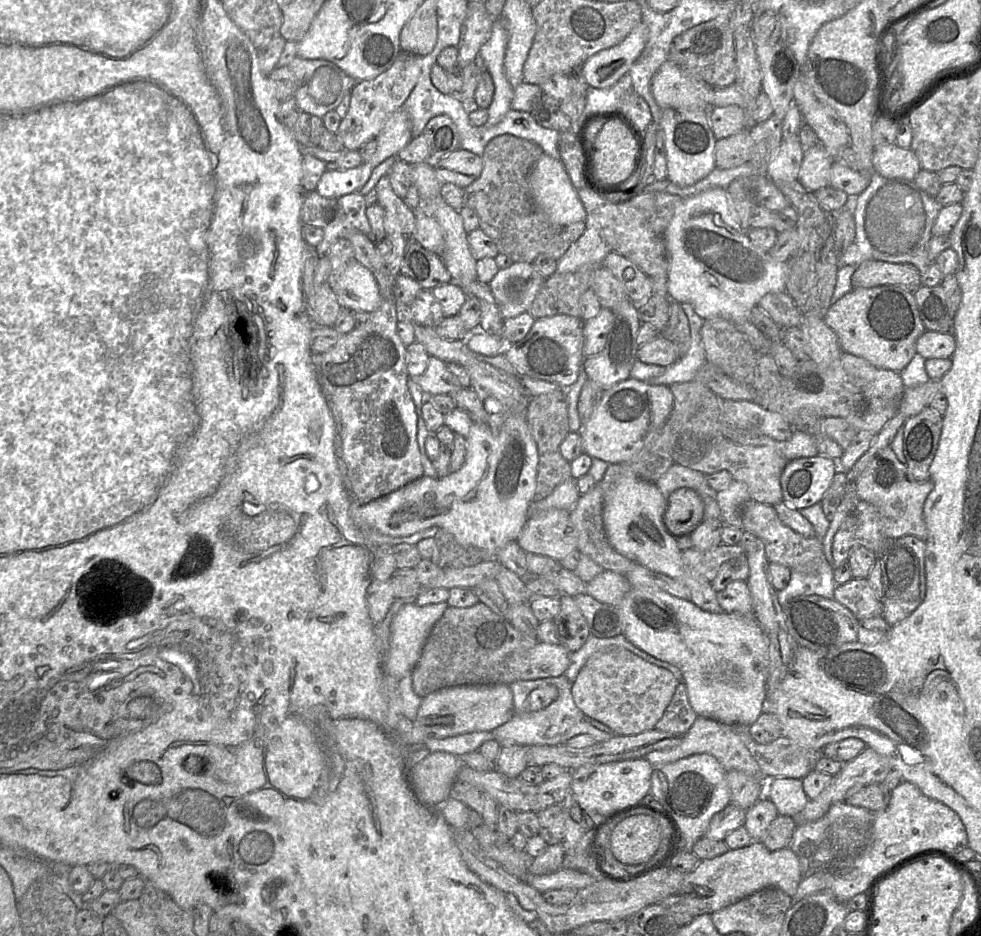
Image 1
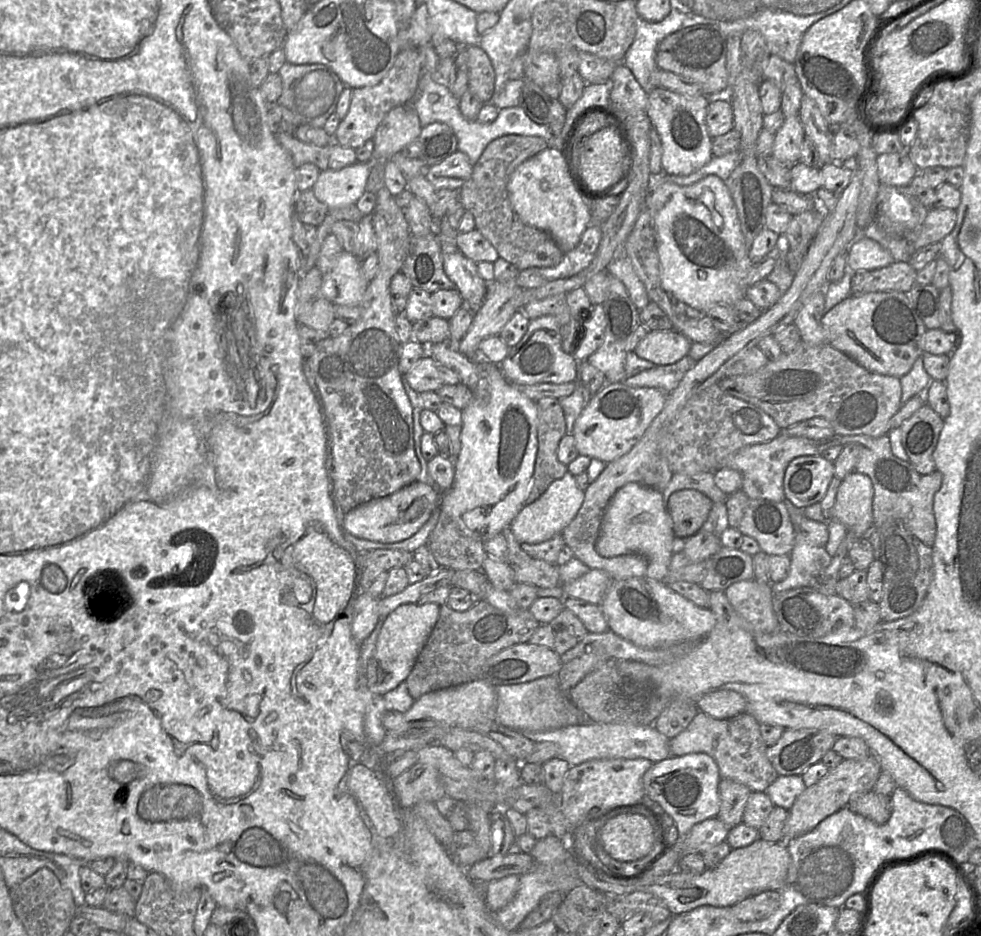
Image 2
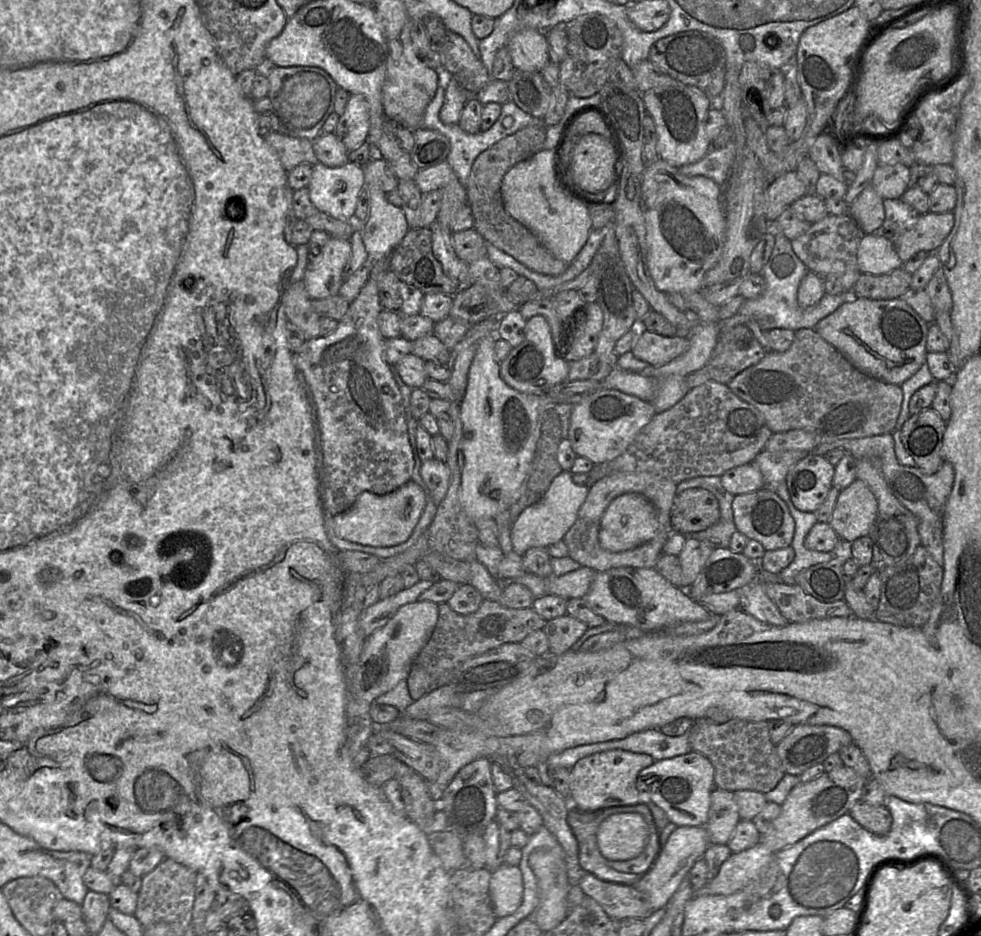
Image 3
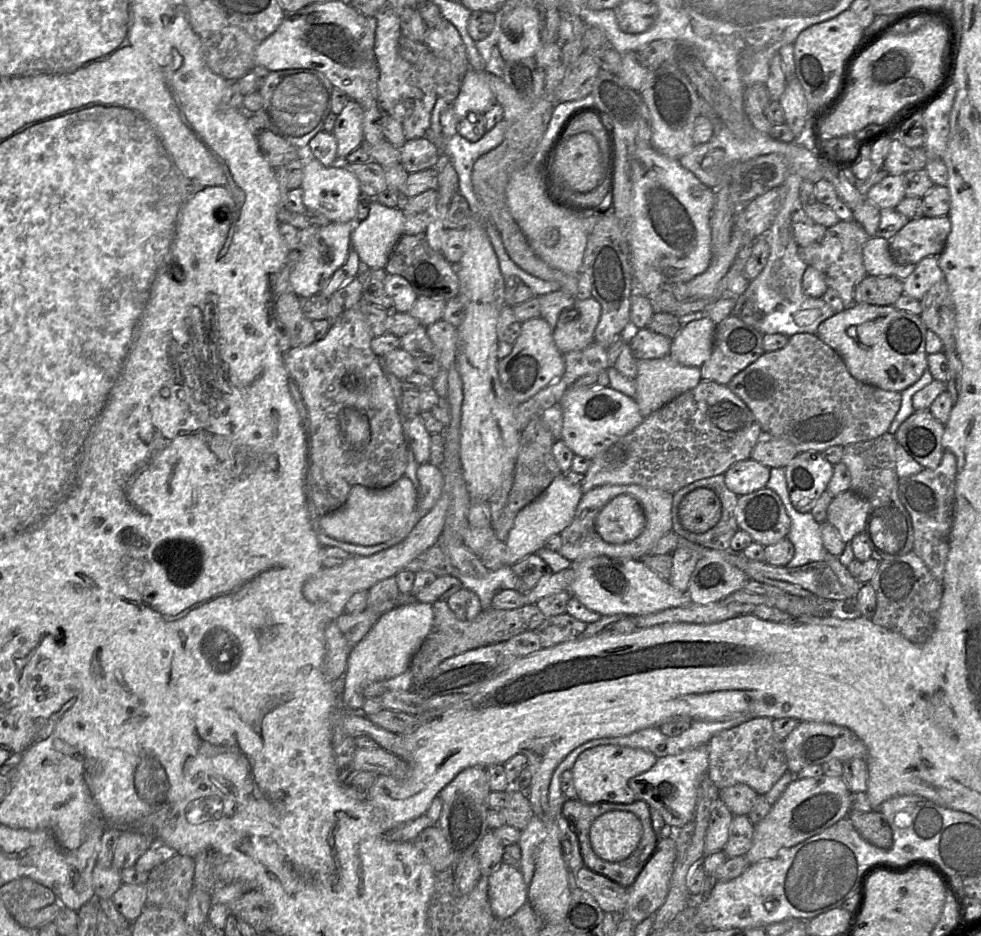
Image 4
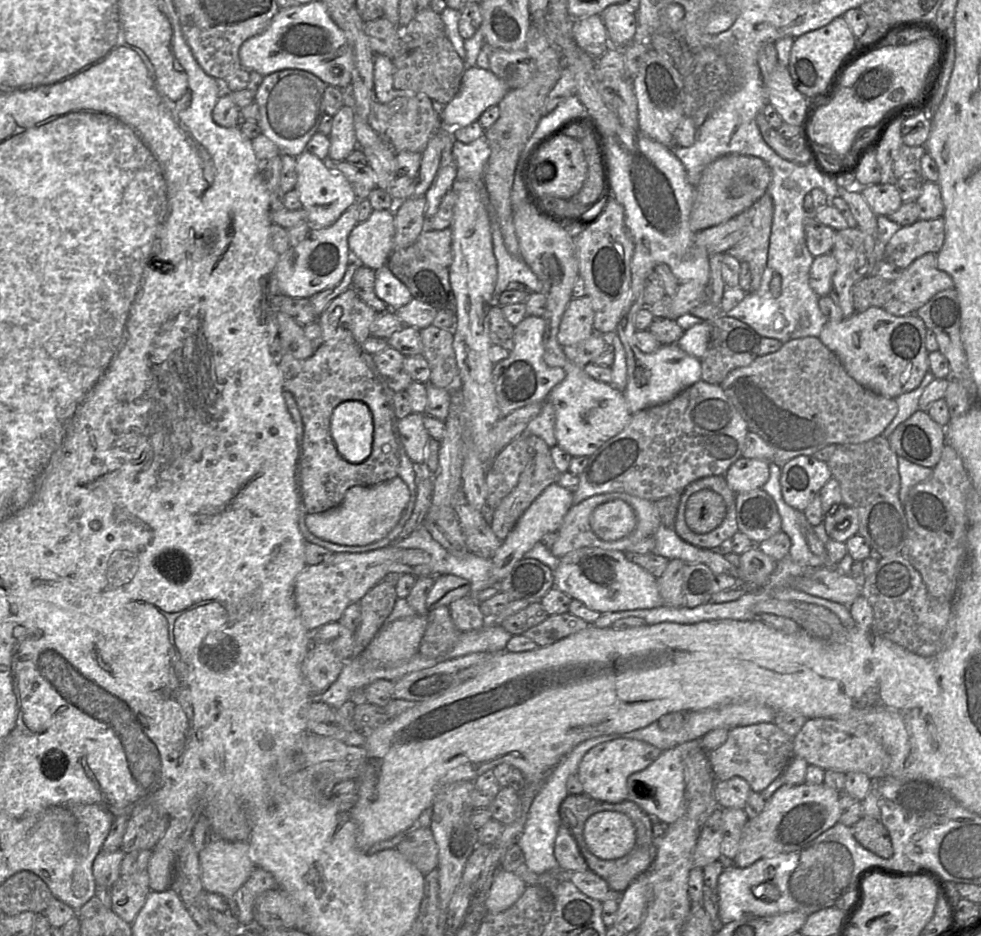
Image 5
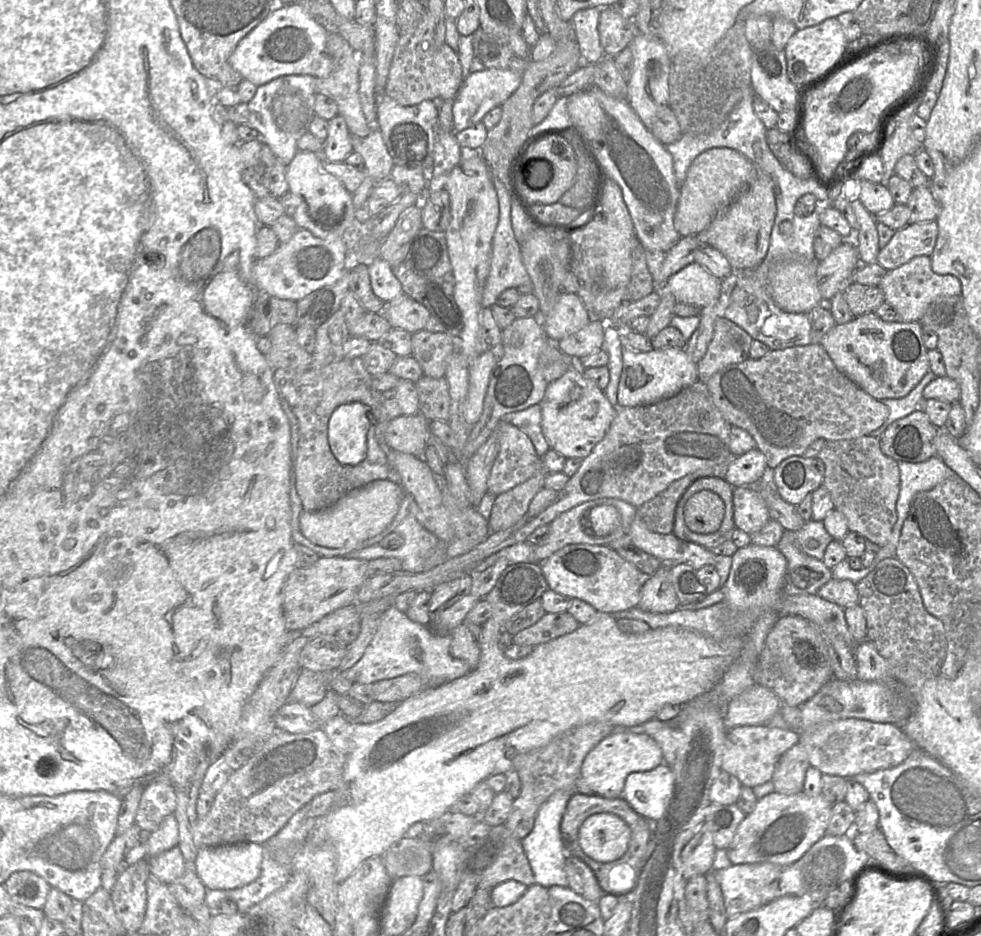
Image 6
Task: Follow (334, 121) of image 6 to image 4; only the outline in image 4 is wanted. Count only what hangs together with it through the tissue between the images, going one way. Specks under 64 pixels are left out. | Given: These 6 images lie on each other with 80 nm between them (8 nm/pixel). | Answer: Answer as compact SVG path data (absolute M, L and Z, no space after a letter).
M349 99L340 114L337 115L333 131L337 141L338 160L344 160L363 140L363 109L360 103Z

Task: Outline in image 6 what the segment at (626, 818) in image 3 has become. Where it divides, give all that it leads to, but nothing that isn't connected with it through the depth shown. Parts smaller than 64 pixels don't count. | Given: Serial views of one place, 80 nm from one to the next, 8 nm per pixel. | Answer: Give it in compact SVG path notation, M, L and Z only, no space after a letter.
M611 813L589 816L578 832L578 842L583 852L602 863L621 858L628 849L630 838L629 826Z

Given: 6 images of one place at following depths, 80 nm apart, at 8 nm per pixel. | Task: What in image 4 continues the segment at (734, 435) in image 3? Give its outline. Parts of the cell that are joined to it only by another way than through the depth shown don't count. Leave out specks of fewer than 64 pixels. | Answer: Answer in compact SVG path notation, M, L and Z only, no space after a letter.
M701 380L693 389L645 416L634 430L593 458L580 487L585 494L602 485L636 484L674 494L694 481L723 475L736 462L749 459L762 433L761 426L751 410L728 386Z

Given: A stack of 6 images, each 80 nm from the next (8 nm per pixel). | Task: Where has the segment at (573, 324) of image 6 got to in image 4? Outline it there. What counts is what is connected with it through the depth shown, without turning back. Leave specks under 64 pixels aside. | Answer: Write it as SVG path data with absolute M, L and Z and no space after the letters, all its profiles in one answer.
M591 297L577 300L572 308L567 309L567 313L560 316L553 331L554 343L562 354L582 350L595 341L601 306Z

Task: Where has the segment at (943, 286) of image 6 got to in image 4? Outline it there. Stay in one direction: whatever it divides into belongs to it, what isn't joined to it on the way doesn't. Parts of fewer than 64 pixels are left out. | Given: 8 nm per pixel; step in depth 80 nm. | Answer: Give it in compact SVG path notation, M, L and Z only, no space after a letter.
M924 257L916 264L914 271L903 280L903 294L920 301L925 293L941 280L944 280L944 275L938 265L938 257Z

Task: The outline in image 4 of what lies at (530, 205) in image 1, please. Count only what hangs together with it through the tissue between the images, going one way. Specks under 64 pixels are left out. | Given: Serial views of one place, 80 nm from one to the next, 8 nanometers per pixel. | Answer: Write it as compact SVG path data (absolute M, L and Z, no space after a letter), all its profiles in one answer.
M490 75L490 84L496 102L504 109L503 119L508 123L508 128L503 141L479 157L473 166L471 181L477 198L477 208L472 208L472 216L484 226L485 230L487 222L490 220L493 222L508 255L521 269L542 280L557 281L561 284L563 291L575 296L578 277L569 276L561 270L550 267L533 252L524 233L513 219L506 200L506 186L510 176L535 155L549 124L554 99L544 95L538 101L529 103L511 89L501 77Z

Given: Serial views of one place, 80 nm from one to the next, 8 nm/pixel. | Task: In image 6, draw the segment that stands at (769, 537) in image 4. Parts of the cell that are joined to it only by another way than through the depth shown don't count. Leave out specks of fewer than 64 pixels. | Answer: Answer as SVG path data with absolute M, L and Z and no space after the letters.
M736 487L733 490L733 519L737 529L751 535L768 522L768 509L758 494L751 487Z

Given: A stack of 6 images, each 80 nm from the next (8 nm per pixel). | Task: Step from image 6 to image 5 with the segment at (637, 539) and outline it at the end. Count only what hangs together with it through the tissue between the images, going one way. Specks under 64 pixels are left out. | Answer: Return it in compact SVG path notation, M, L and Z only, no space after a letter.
M660 525L653 535L655 546L653 553L667 558L682 560L684 563L704 564L705 551L682 540L673 528Z

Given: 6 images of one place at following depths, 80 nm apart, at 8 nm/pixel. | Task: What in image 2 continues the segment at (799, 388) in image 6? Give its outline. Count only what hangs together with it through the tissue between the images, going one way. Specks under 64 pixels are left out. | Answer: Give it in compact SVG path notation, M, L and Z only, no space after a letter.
M802 340L793 352L782 353L778 359L768 361L752 373L724 377L718 385L725 393L761 408L782 430L805 420L824 418L830 422L836 436L879 437L889 433L889 421L902 406L898 377L870 372L828 343L812 346Z

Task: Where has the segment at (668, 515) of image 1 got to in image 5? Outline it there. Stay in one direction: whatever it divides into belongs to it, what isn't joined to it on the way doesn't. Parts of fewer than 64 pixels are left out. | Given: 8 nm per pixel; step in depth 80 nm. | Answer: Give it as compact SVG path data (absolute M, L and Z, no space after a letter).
M709 489L693 493L685 504L685 522L696 534L706 534L716 529L722 523L725 514L723 498Z

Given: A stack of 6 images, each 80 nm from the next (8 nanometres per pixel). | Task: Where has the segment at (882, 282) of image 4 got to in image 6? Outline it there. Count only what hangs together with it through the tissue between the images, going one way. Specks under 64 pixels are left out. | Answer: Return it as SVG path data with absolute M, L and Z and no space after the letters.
M851 283L844 291L844 297L851 313L857 317L874 312L885 302L879 286Z

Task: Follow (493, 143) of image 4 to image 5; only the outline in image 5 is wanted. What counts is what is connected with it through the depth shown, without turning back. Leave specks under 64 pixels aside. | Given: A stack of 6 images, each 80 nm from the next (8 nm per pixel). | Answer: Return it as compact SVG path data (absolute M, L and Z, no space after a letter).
M485 135L470 143L455 139L452 152L457 166L456 179L481 183L491 153Z

